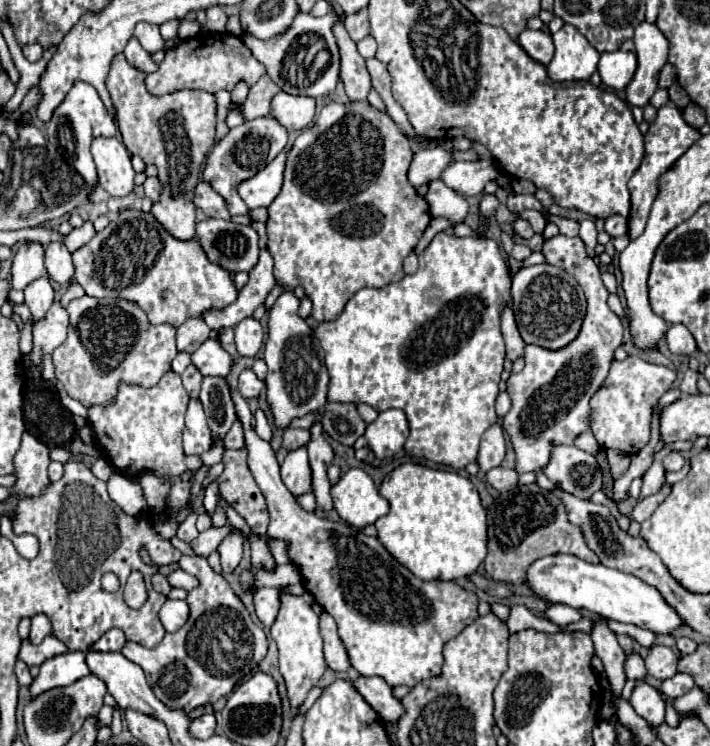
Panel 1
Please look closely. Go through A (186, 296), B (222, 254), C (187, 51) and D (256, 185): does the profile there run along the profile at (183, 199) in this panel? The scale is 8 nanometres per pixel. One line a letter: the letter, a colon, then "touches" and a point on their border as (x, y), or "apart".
A: touches (167, 230)
B: touches (194, 229)
C: touches (173, 91)
D: apart

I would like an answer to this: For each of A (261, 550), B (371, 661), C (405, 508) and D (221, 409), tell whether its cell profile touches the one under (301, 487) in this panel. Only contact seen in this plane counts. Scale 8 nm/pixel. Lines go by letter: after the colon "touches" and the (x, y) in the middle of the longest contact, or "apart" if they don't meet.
A: apart
B: touches (284, 484)
C: apart
D: apart

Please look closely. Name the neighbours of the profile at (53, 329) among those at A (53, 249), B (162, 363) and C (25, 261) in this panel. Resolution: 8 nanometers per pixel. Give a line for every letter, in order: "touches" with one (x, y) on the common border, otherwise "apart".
A: apart
B: touches (66, 332)
C: apart

